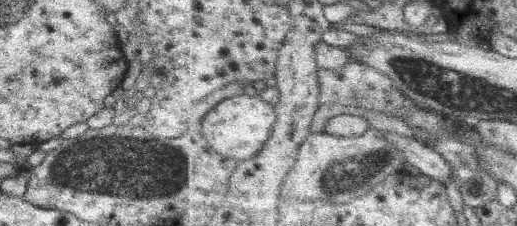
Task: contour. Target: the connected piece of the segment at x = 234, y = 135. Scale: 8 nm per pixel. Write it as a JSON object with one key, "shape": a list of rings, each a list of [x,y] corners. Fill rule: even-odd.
{"shape":[[[240,94],[222,100],[203,119],[202,132],[206,140],[218,153],[230,159],[252,159],[267,144],[277,120],[274,104],[264,101],[260,95]]]}

